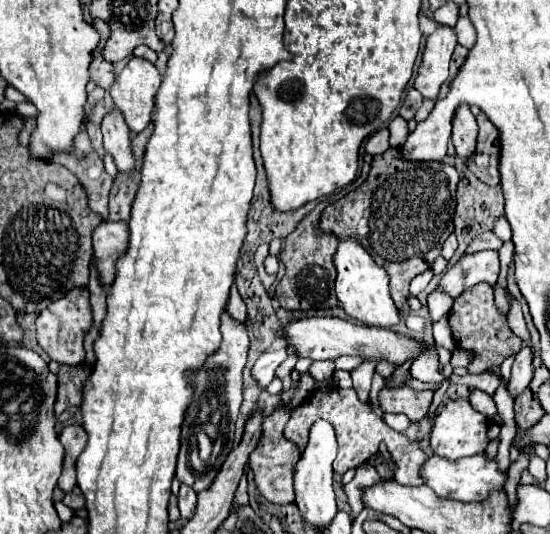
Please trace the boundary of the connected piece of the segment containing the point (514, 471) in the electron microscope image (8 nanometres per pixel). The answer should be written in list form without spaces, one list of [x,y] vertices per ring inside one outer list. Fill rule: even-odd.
[[[520,455],[520,457],[518,457],[518,461],[516,461],[516,463],[512,463],[508,470],[508,479],[505,489],[510,503],[511,515],[513,515],[514,505],[516,504],[516,487],[520,481],[520,473],[522,473],[522,469],[526,469],[526,467],[528,467],[528,459],[526,459],[524,455]]]

